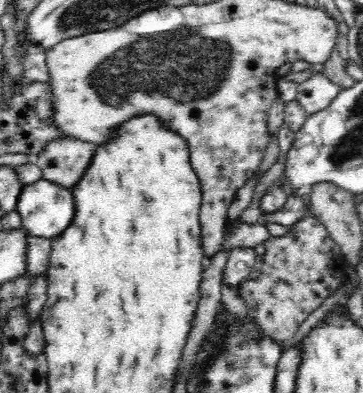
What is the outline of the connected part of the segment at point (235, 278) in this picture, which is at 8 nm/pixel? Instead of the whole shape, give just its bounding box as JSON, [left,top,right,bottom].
[221,247,257,289]

